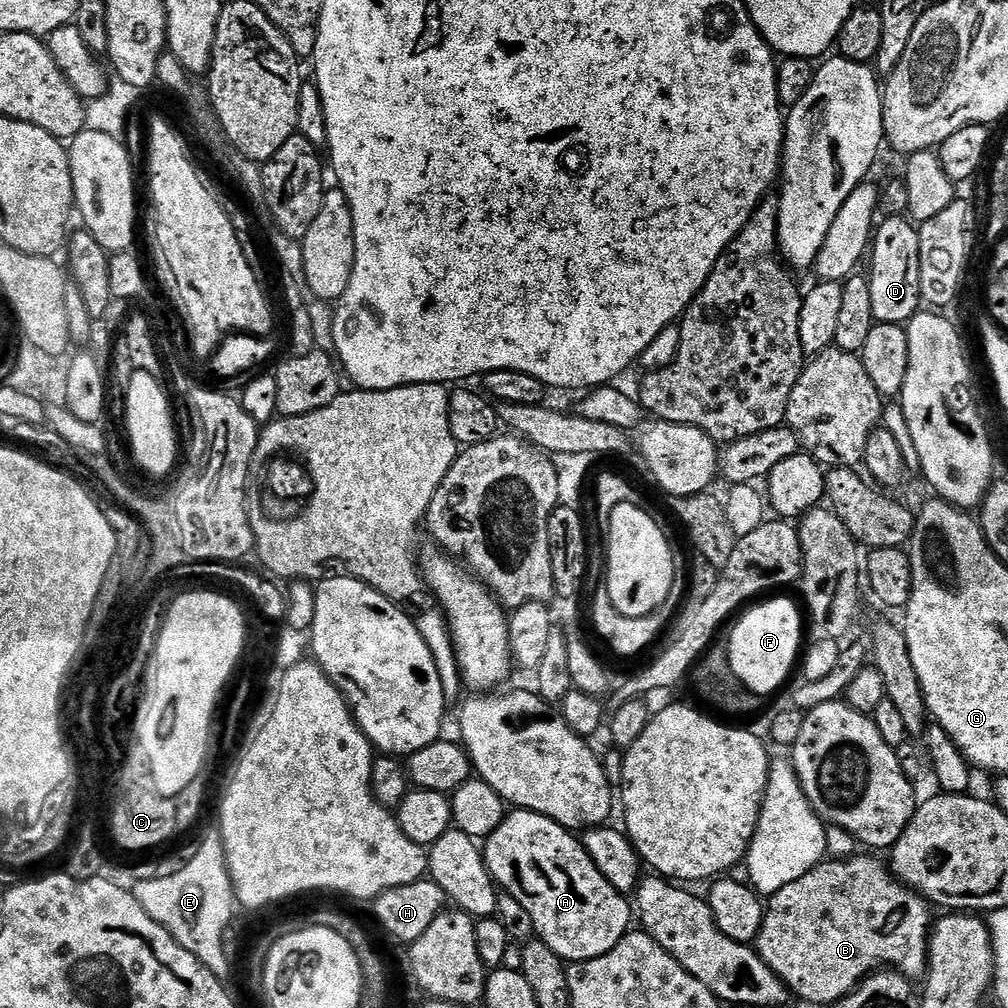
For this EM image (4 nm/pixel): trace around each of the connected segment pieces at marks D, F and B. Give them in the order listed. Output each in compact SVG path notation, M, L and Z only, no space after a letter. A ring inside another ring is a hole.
M904 216L885 217L873 233L870 245L872 272L870 271L869 284L877 323L906 324L921 307L921 284L918 282L918 269L921 265L919 237L919 229Z
M784 594L777 596L780 596L777 600L765 599L763 602L753 603L743 613L745 616L733 626L732 637L727 637L726 640L734 674L738 674L741 682L761 698L767 698L771 692L776 692L783 686L792 667L795 664L797 667L798 657L802 652L800 612L796 609L795 602L787 600ZM764 602L765 604L760 604Z
M855 854L847 859L828 858L817 864L815 868L811 868L806 874L802 874L802 878L798 878L798 882L790 882L790 886L782 886L782 890L767 897L764 921L759 934L756 935L754 947L756 953L762 958L762 962L766 962L766 966L770 966L770 970L774 970L774 974L778 974L778 978L786 985L789 993L795 999L797 996L798 999L805 1000L808 1004L831 1006L842 997L850 995L867 976L871 976L873 972L883 969L885 966L891 966L895 971L909 978L923 977L928 970L928 941L934 927L934 915L932 916L931 911L933 912L933 909L928 901L901 880L897 880L892 874L891 867L885 861L883 864L882 861L875 860L872 856L862 856L862 854Z

